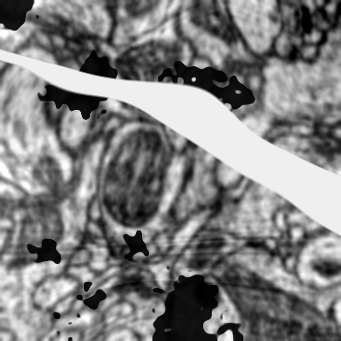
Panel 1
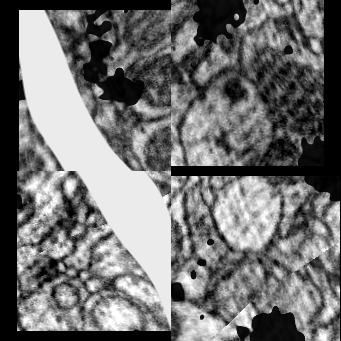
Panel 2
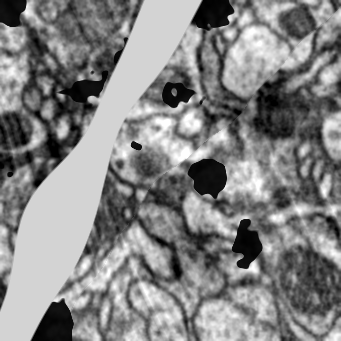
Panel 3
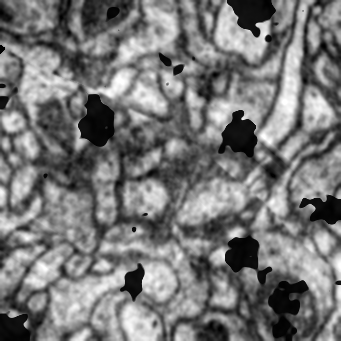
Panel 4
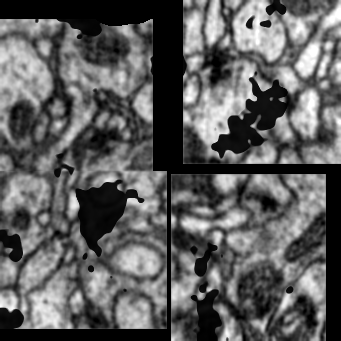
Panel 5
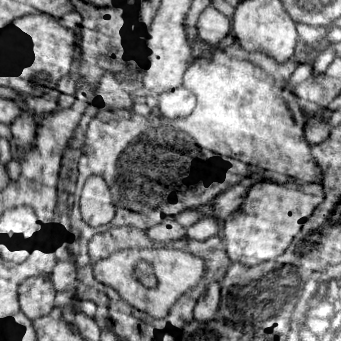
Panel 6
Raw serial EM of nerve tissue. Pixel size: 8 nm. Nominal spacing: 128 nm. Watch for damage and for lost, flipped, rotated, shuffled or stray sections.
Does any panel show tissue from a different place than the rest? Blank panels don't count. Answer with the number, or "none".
none

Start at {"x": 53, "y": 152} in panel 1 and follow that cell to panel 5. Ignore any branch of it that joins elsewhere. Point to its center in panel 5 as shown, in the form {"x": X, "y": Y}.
{"x": 12, "y": 83}

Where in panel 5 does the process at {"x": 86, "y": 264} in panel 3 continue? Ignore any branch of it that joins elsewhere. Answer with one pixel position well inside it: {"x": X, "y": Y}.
{"x": 41, "y": 265}

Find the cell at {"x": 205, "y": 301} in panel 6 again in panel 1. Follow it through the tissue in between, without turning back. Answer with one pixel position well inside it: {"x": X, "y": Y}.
{"x": 211, "y": 246}

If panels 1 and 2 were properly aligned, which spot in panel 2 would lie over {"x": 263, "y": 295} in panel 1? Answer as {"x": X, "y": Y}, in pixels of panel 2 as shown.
{"x": 291, "y": 81}

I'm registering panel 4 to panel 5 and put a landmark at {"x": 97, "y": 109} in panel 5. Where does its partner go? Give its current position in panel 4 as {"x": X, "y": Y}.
{"x": 94, "y": 75}

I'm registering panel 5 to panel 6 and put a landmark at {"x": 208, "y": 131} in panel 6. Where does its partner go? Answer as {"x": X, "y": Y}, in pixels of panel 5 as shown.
{"x": 211, "y": 118}

